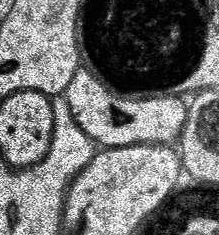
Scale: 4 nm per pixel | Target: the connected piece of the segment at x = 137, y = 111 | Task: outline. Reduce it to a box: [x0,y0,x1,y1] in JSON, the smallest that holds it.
[64,70,188,148]

